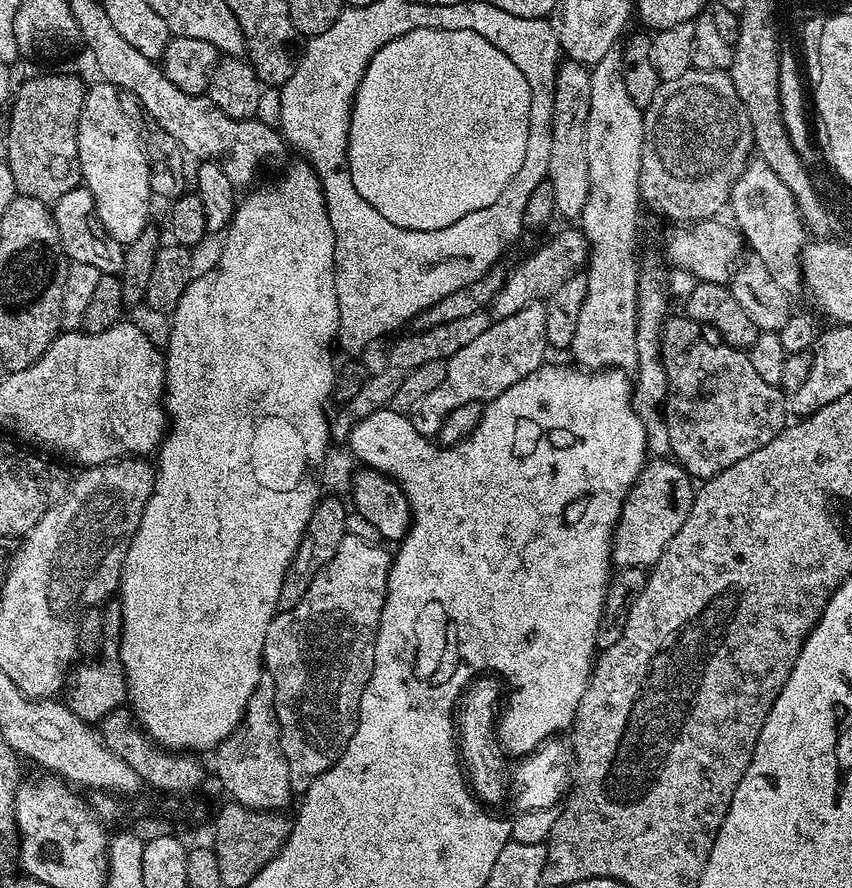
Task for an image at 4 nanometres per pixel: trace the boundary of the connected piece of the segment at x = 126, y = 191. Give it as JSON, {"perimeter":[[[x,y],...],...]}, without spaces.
{"perimeter":[[[96,82],[96,85],[89,87],[84,94],[82,102],[82,114],[78,118],[78,158],[80,159],[80,175],[82,177],[83,187],[90,190],[90,194],[94,198],[94,206],[98,218],[102,222],[102,226],[109,232],[118,243],[127,246],[130,242],[134,242],[134,238],[138,238],[138,234],[142,234],[142,230],[149,227],[148,207],[154,203],[152,187],[150,186],[150,174],[148,173],[148,156],[144,153],[144,141],[141,133],[138,131],[137,125],[130,119],[126,118],[126,114],[122,114],[122,106],[120,105],[120,92],[112,84]]]}

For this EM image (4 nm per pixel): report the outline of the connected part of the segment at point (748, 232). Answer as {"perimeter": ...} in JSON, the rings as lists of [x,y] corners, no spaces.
{"perimeter":[[[749,160],[747,170],[738,178],[738,182],[734,182],[731,212],[731,219],[744,237],[750,252],[752,248],[751,255],[762,261],[766,270],[774,274],[774,278],[779,280],[785,290],[791,289],[791,284],[799,285],[802,280],[800,253],[806,247],[804,217],[800,215],[800,208],[786,182],[782,182],[782,178],[778,178],[778,174],[774,174],[774,170],[770,170],[764,160]]]}

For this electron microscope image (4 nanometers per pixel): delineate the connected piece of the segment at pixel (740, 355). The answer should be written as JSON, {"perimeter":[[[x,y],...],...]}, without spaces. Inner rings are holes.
{"perimeter":[[[687,314],[680,316],[673,315],[664,323],[661,330],[661,360],[665,364],[666,378],[668,379],[668,397],[664,402],[664,418],[666,426],[670,432],[670,446],[672,447],[671,455],[677,464],[681,464],[688,471],[689,476],[697,481],[703,482],[709,480],[711,476],[722,474],[722,470],[726,470],[726,466],[734,466],[734,462],[742,462],[742,458],[746,458],[746,454],[754,454],[754,450],[762,450],[762,446],[766,446],[766,442],[770,442],[776,435],[786,427],[786,419],[784,420],[784,412],[786,416],[786,396],[777,385],[766,382],[757,372],[754,371],[754,365],[750,363],[747,351],[730,346],[718,334],[718,330],[714,330],[705,324],[699,324],[697,320],[692,320]]]}

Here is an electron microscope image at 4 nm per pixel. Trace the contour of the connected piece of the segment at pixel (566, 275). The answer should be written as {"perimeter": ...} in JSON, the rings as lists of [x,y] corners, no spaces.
{"perimeter":[[[568,226],[565,232],[560,232],[553,240],[546,241],[537,252],[530,253],[513,272],[509,271],[505,275],[504,285],[490,305],[491,315],[496,320],[501,320],[510,314],[518,314],[518,310],[526,306],[547,301],[548,296],[557,292],[567,280],[585,271],[588,254],[588,239],[583,231],[579,227]]]}

